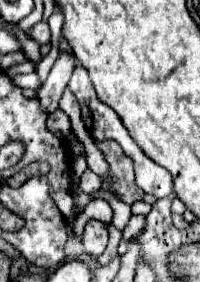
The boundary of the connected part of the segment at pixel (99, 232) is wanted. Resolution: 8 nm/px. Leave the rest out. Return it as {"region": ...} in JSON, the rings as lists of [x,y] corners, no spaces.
{"region":[[[91,219],[87,225],[85,225],[85,231],[83,231],[83,245],[85,245],[85,251],[93,257],[99,257],[105,247],[107,247],[107,241],[109,241],[109,225],[97,221],[97,219]]]}

